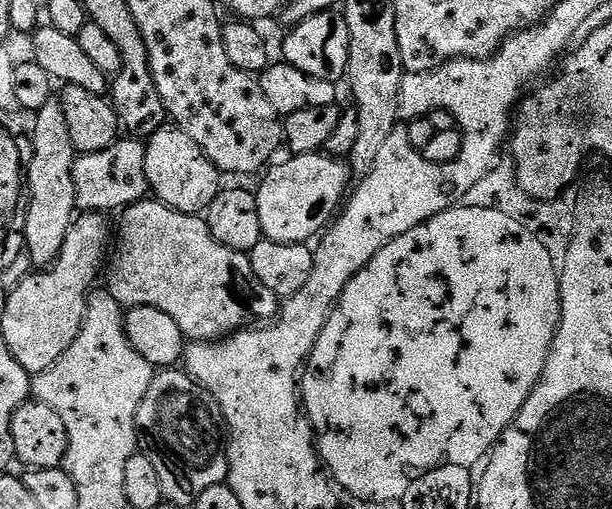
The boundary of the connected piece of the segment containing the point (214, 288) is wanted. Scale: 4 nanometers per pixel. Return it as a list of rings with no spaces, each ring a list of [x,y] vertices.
[[[142,201],[132,203],[130,207],[124,208],[120,212],[119,218],[121,218],[121,228],[118,231],[116,228],[115,246],[112,248],[111,258],[107,263],[107,275],[109,271],[107,290],[109,294],[115,297],[115,301],[121,304],[122,308],[154,307],[155,309],[163,309],[163,313],[167,313],[167,317],[173,318],[175,325],[179,325],[179,329],[184,333],[186,340],[189,341],[216,341],[234,334],[239,327],[239,324],[237,324],[237,310],[241,307],[241,295],[245,295],[245,307],[249,311],[276,312],[278,310],[279,296],[271,293],[271,289],[267,289],[267,285],[263,285],[263,281],[259,281],[259,277],[255,277],[248,254],[244,251],[227,249],[227,245],[219,245],[219,241],[215,241],[215,237],[211,237],[209,224],[201,215],[179,213],[175,209],[156,201]]]

